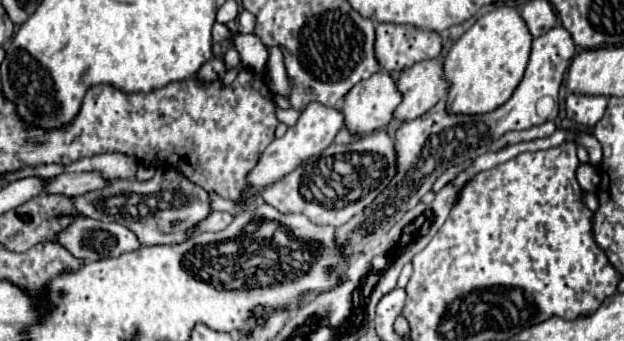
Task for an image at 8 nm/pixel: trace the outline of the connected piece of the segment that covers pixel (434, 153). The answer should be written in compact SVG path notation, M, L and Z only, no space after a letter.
M556 25L546 35L540 35L538 39L534 39L530 61L520 85L514 89L512 97L498 109L482 115L450 115L446 111L446 101L442 99L418 119L404 121L394 135L398 171L390 181L390 187L386 187L386 191L382 191L382 195L378 195L378 199L374 199L374 203L366 207L366 211L354 215L354 219L344 223L342 227L336 227L334 237L338 239L338 247L342 247L342 251L346 253L356 253L364 249L364 241L362 241L364 237L388 233L392 225L398 223L398 215L416 207L446 169L458 167L468 159L484 155L490 149L492 141L500 139L508 131L520 131L520 129L530 129L534 125L540 125L542 119L536 113L536 101L542 95L550 95L558 99L560 87L556 85L562 83L574 53L576 53L576 45L572 41L572 35L562 25Z

